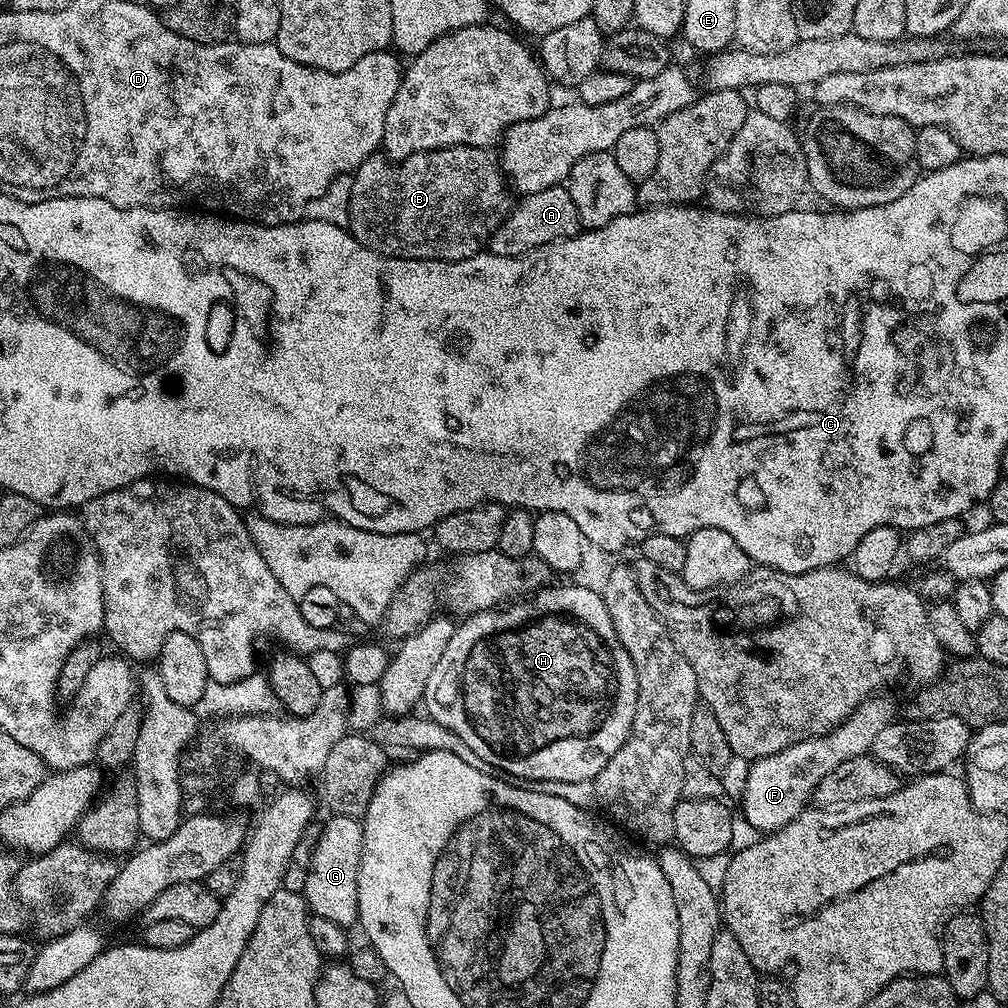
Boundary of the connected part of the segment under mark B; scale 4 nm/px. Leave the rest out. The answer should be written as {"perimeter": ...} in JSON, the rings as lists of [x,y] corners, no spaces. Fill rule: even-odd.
{"perimeter":[[[450,146],[449,148],[435,148],[429,152],[415,152],[399,162],[393,162],[384,154],[367,156],[352,176],[352,189],[350,190],[350,206],[348,207],[348,223],[346,225],[359,244],[374,250],[379,256],[393,256],[399,260],[465,260],[485,251],[488,239],[498,230],[498,226],[508,213],[512,211],[514,203],[513,193],[510,191],[509,181],[506,179],[495,151],[488,148],[475,148],[474,146]]]}

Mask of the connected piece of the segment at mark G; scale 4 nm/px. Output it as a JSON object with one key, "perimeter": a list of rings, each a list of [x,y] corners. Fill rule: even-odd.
{"perimeter":[[[336,814],[328,819],[332,820],[323,821],[318,842],[312,847],[311,856],[307,857],[308,873],[306,874],[306,886],[302,895],[311,915],[321,916],[326,918],[327,921],[341,926],[355,925],[360,919],[358,914],[358,870],[360,869],[360,855],[364,845],[364,826],[354,816]]]}

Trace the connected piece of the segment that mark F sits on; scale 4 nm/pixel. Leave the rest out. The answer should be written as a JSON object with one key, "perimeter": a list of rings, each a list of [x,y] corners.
{"perimeter":[[[877,694],[862,702],[842,723],[821,736],[798,742],[778,754],[755,761],[748,772],[746,790],[742,793],[744,812],[742,818],[756,828],[757,833],[776,832],[786,826],[809,807],[814,790],[830,770],[850,762],[850,758],[871,753],[874,738],[894,719],[892,704]]]}

